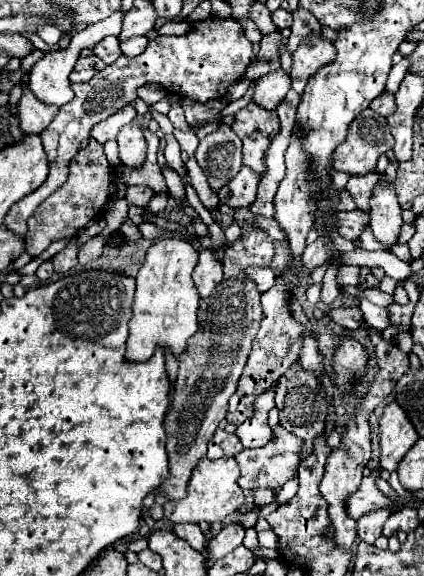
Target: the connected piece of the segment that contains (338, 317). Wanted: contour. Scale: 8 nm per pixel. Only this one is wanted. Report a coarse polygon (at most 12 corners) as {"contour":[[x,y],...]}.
{"contour":[[359,307],[329,309],[333,323],[353,331],[363,319]]}

